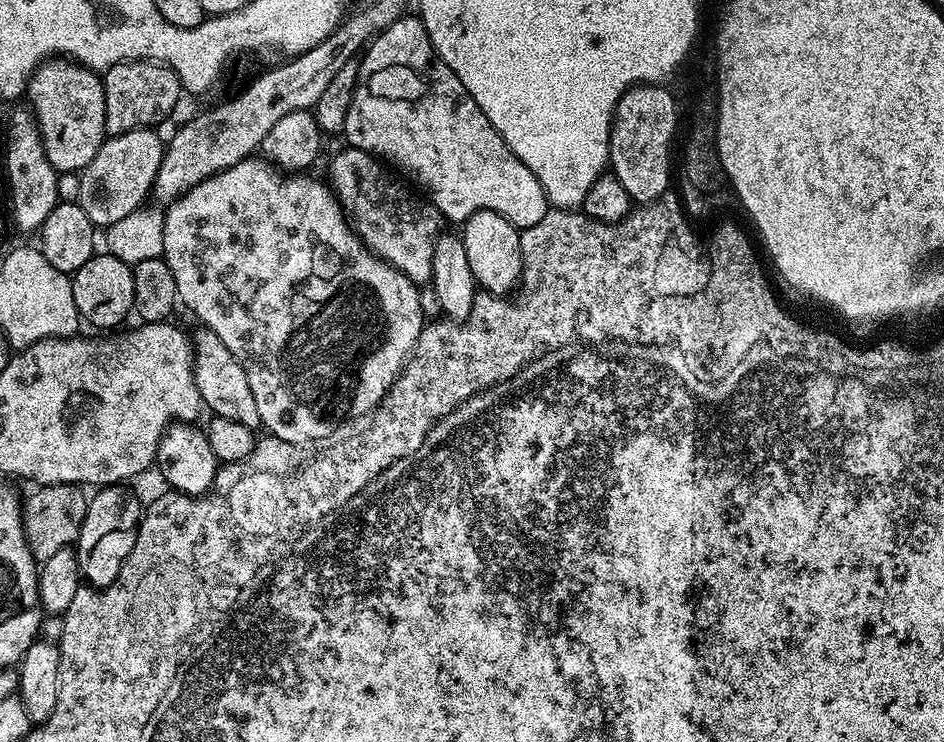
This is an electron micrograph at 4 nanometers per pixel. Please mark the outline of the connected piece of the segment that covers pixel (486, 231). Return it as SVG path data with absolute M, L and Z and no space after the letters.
M483 208L470 214L463 221L462 239L466 258L470 262L470 270L477 285L485 293L497 298L509 295L512 287L519 285L522 280L522 265L520 262L520 234L521 229L511 224L502 214L491 212Z

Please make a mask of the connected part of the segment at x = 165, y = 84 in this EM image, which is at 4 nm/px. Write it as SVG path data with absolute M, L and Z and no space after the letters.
M156 58L119 60L109 68L103 69L102 79L104 82L104 131L109 137L121 136L135 128L155 125L155 120L162 119L179 102L180 92L182 93L180 77L175 69Z

